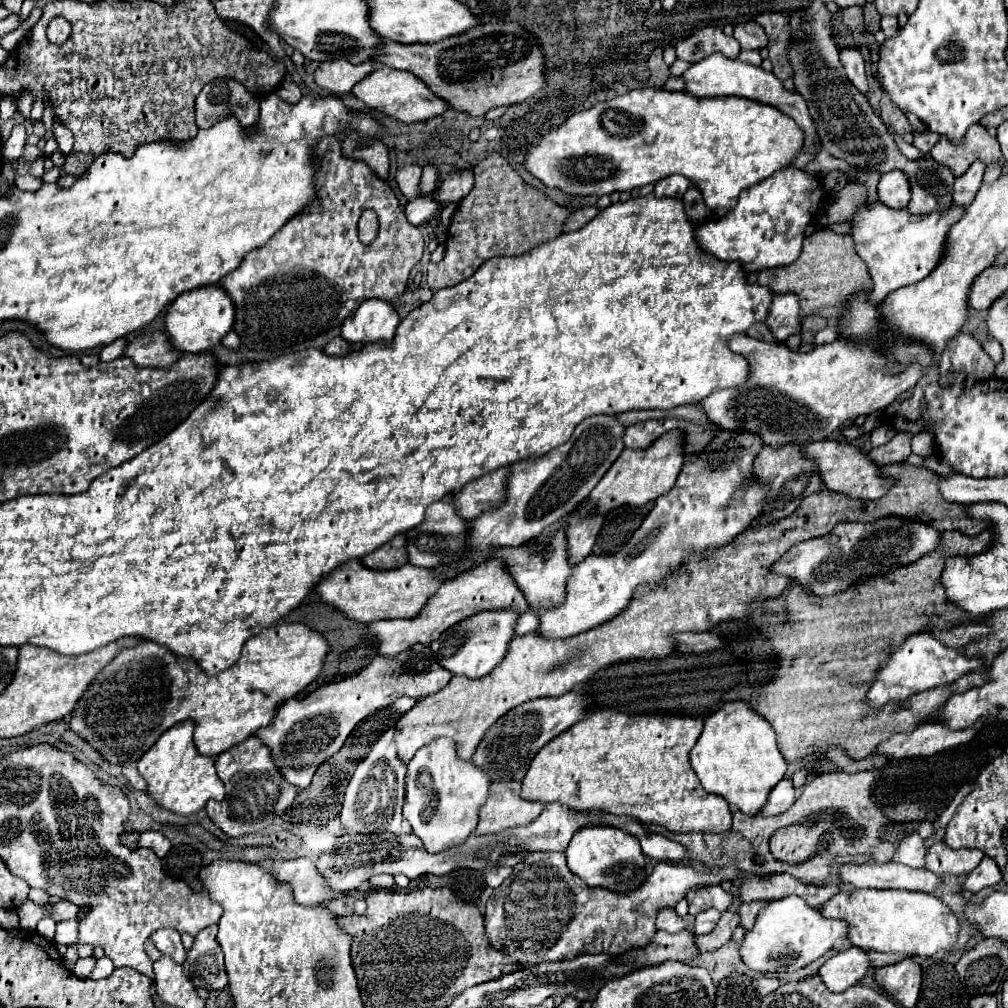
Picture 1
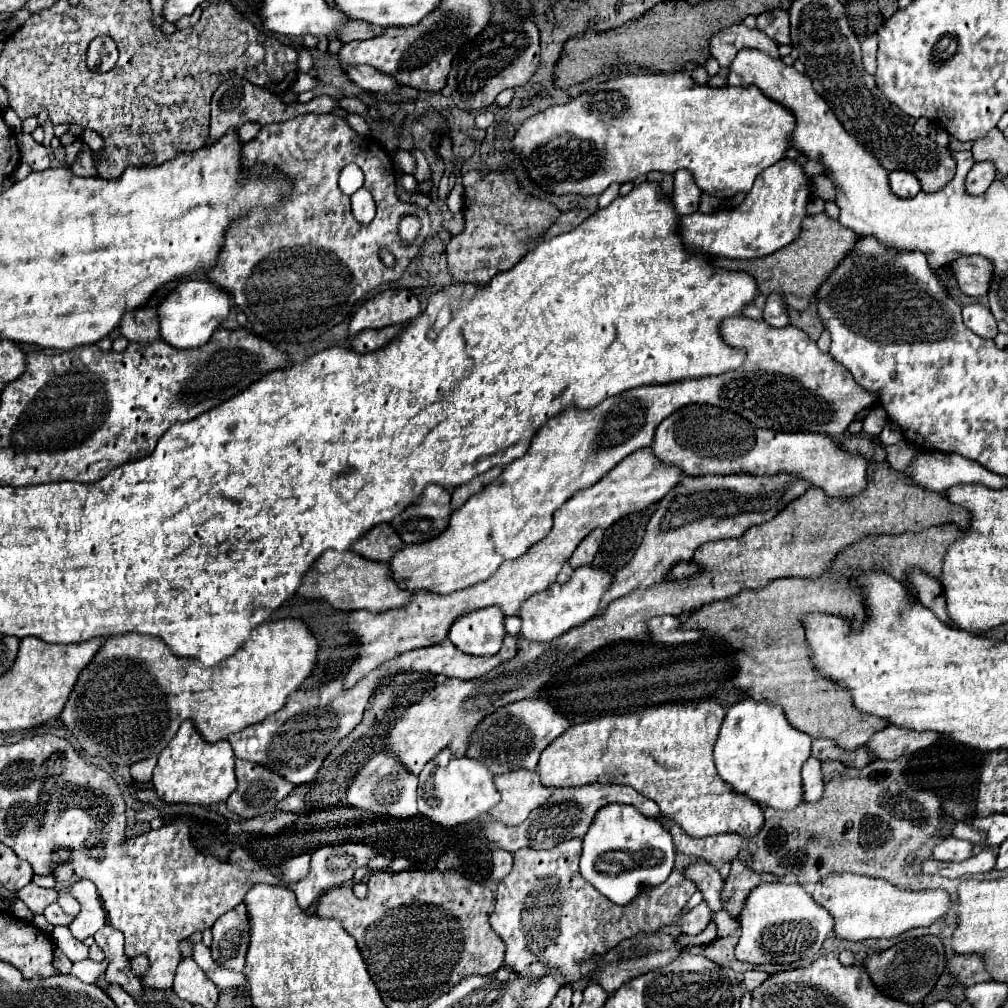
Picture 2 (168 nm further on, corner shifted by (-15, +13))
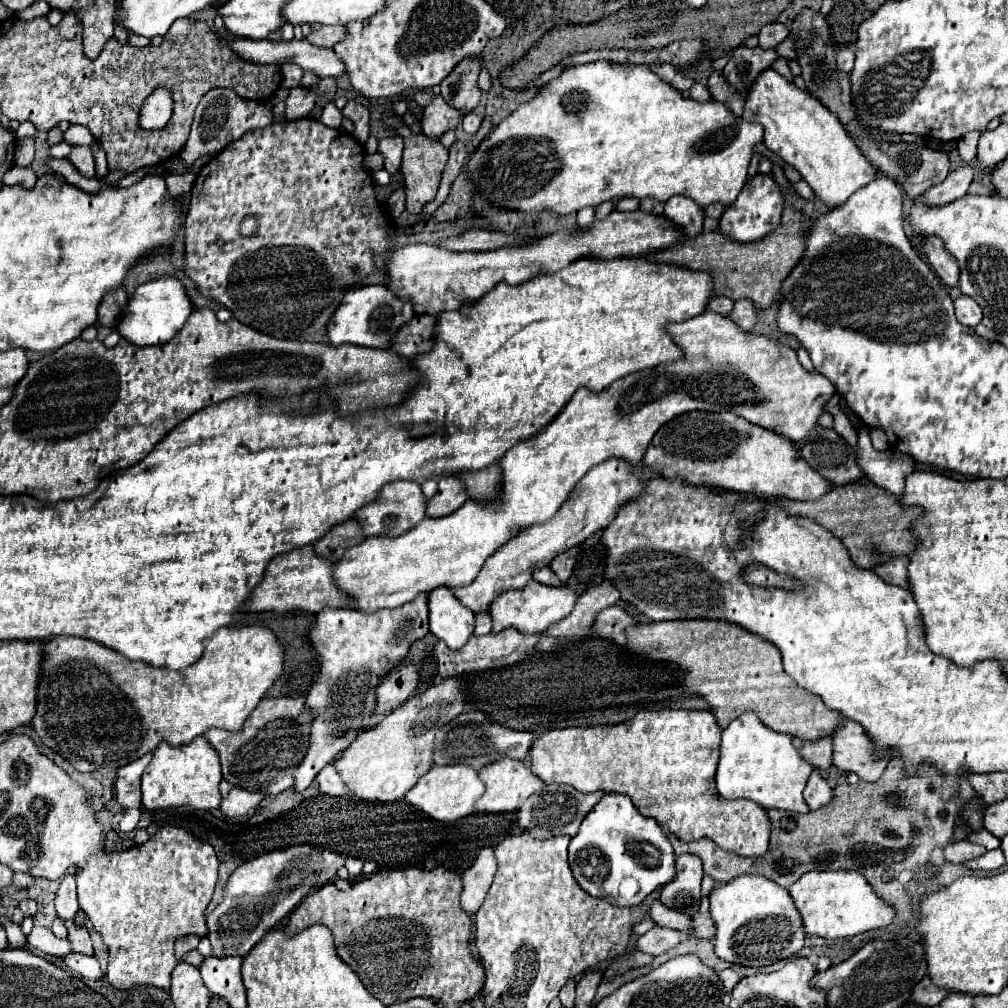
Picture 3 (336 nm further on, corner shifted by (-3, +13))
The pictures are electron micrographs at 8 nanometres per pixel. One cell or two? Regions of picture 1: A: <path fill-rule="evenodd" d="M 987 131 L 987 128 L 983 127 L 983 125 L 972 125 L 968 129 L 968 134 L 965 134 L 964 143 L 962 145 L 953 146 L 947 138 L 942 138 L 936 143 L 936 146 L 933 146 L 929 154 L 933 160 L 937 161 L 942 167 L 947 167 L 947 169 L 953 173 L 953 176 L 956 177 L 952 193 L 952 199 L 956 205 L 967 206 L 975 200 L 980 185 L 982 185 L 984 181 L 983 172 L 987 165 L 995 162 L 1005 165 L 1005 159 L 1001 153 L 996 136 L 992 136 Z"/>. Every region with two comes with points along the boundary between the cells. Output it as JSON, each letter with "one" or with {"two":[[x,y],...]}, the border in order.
{"A":{"two":[[986,165],[981,161],[975,161],[956,177]]}}

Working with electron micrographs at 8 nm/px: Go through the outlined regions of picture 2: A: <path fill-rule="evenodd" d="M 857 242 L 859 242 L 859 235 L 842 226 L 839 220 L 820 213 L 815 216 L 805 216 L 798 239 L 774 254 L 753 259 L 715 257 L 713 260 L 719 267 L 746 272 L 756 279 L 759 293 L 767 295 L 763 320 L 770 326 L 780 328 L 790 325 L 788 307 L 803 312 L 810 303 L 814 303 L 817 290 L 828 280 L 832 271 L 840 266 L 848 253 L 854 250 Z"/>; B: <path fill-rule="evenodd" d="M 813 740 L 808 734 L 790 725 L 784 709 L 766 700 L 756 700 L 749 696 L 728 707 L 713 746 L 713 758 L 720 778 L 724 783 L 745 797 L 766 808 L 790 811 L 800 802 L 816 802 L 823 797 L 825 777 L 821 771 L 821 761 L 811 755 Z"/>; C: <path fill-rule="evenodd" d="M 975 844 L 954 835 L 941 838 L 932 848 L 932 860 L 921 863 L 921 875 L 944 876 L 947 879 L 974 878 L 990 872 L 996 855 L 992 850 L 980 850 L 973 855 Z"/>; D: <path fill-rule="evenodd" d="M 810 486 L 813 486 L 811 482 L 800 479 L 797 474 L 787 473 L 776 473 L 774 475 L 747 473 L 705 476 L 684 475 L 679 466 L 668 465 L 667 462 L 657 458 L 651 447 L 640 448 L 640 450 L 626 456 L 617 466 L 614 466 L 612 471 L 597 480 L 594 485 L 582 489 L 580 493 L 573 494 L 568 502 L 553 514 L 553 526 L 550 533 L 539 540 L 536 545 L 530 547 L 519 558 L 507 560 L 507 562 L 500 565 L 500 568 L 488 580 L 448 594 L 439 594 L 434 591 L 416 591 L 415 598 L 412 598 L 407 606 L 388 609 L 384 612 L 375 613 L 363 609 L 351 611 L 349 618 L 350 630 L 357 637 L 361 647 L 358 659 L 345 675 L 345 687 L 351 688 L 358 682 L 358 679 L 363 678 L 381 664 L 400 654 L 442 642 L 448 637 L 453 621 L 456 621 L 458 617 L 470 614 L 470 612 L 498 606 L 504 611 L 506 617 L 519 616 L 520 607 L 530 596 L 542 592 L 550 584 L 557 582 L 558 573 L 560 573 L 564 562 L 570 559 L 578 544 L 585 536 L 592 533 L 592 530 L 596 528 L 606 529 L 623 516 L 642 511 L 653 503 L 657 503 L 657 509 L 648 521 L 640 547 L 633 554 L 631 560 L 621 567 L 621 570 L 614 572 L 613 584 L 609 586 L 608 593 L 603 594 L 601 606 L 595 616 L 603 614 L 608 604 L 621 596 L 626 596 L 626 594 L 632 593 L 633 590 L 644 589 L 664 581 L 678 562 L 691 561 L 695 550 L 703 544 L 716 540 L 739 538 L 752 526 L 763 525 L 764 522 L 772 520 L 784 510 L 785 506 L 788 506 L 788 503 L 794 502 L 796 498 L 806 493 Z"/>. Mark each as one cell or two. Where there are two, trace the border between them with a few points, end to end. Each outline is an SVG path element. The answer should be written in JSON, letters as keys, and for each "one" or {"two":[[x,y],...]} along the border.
{"A":{"two":[[767,295],[771,292],[777,292],[783,298],[784,304],[787,307]]},"B":{"two":[[810,754],[800,769],[803,800]]},"C":{"two":[[972,855],[963,860],[932,859]]},"D":{"two":[[684,475],[671,490],[658,503]]}}

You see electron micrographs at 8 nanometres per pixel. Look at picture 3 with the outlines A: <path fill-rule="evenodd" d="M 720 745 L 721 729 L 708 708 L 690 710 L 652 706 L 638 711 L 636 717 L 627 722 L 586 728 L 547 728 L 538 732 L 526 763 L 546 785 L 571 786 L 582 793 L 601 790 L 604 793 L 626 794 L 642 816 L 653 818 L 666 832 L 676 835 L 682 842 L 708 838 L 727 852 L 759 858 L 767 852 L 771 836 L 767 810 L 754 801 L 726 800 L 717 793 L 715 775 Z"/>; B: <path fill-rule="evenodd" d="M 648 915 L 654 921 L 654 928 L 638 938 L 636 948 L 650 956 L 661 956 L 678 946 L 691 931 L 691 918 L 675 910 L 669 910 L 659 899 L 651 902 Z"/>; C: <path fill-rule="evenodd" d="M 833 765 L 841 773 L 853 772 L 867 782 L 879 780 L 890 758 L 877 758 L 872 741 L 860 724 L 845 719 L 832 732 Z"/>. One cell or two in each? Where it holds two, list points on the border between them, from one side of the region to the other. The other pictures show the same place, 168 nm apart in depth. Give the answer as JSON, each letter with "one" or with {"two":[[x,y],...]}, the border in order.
{"A":"one","B":{"two":[[654,925],[674,928],[683,936]]},"C":"one"}

